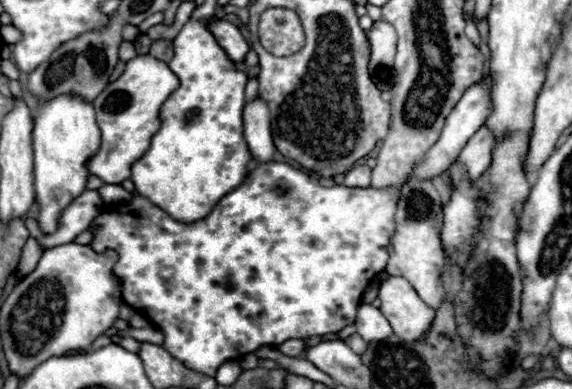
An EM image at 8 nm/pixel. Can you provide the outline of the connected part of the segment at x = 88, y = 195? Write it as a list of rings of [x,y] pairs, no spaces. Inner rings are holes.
[[[86,189],[80,197],[76,197],[60,215],[60,227],[56,233],[45,235],[37,226],[37,222],[30,218],[25,218],[25,225],[30,232],[30,236],[35,238],[44,249],[56,247],[56,245],[64,245],[74,241],[82,231],[86,231],[92,221],[96,219],[96,215],[100,215],[102,209],[98,209],[102,205],[102,197],[98,191]]]

